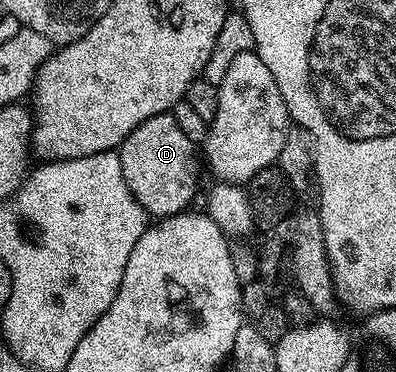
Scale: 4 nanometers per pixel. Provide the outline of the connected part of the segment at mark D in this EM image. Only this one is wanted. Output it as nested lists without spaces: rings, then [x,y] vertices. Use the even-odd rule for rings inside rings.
[[[172,112],[160,113],[135,127],[119,146],[123,179],[135,199],[150,215],[183,213],[197,193],[197,176],[203,173],[198,142],[187,139]]]

